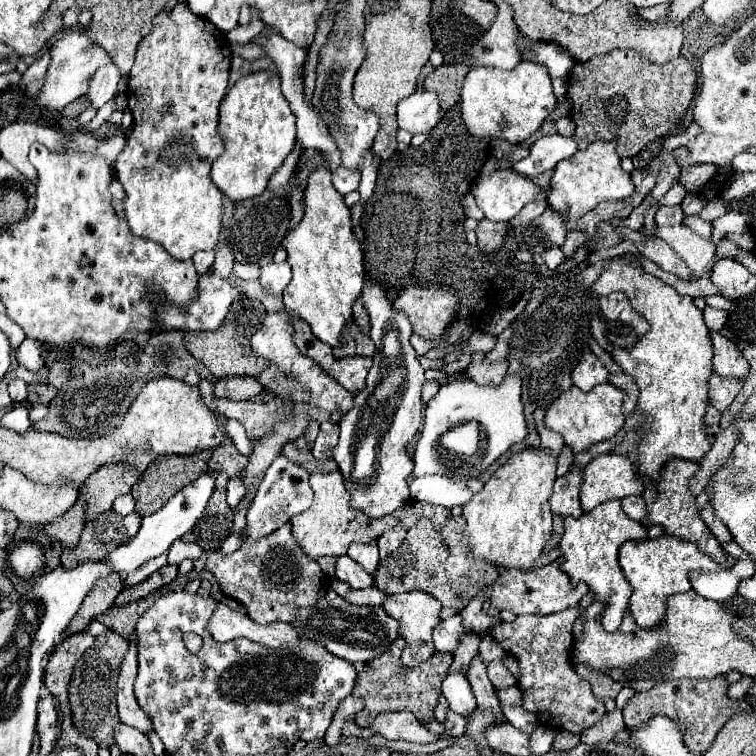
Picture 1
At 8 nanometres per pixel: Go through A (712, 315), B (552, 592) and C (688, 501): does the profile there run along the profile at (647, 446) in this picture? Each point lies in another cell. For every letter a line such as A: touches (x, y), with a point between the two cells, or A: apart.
A: touches (704, 323)
B: apart
C: touches (665, 466)

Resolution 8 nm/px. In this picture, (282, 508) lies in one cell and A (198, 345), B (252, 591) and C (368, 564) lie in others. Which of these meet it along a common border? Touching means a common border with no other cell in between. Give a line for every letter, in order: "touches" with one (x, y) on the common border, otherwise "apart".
A: apart
B: touches (268, 534)
C: apart

